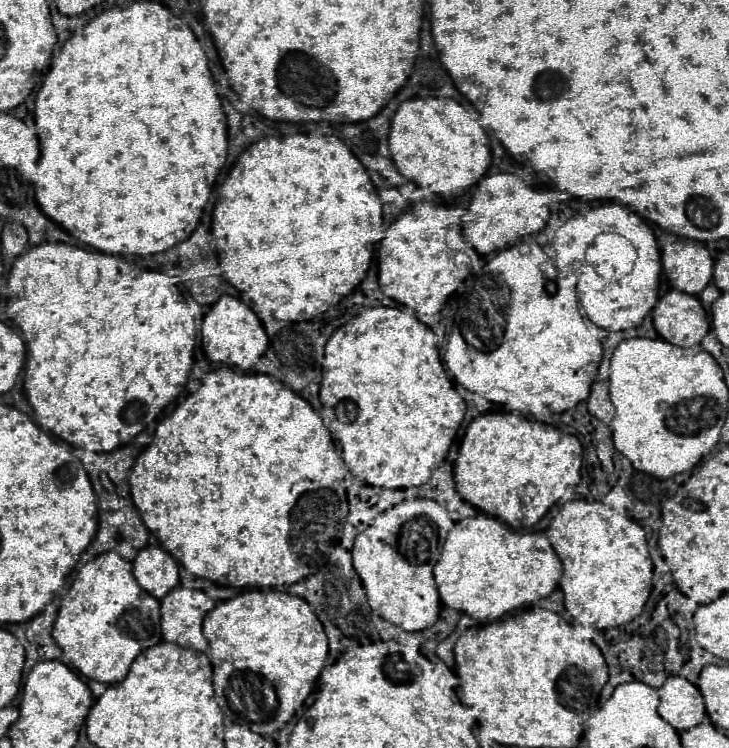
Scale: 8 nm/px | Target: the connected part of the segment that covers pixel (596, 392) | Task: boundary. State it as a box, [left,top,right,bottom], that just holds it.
[586,382,614,424]

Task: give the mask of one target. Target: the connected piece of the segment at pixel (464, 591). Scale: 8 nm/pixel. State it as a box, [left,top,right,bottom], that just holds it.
[434,514,562,622]

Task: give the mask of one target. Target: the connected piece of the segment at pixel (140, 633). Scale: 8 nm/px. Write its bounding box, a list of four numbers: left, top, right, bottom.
[52,550,162,682]

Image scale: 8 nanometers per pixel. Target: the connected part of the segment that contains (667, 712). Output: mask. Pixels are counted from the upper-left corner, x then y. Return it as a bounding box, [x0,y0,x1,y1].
[658,676,704,732]

